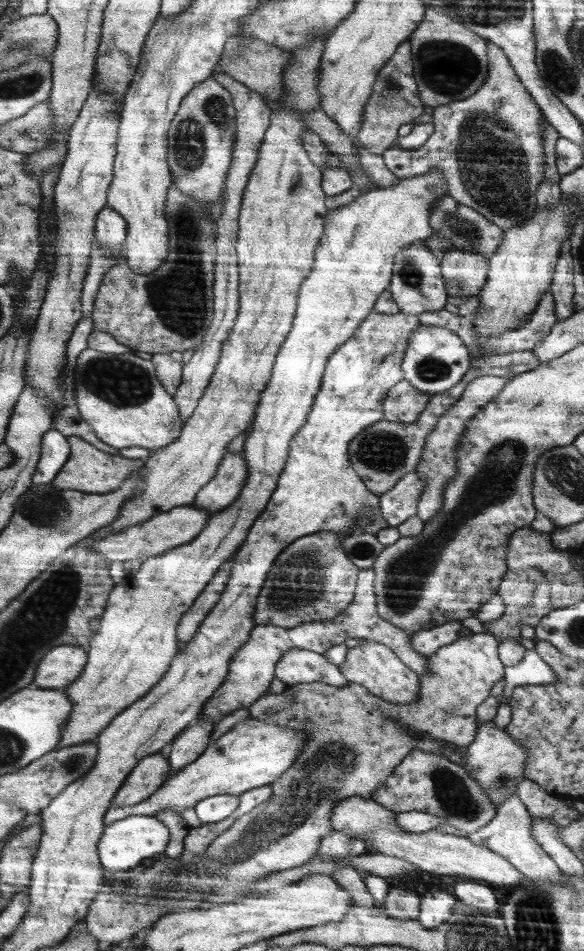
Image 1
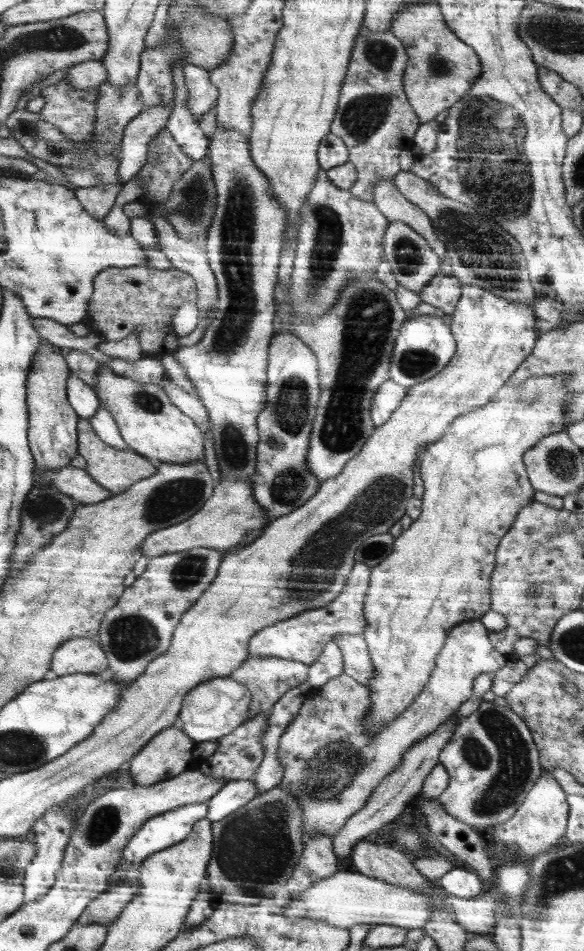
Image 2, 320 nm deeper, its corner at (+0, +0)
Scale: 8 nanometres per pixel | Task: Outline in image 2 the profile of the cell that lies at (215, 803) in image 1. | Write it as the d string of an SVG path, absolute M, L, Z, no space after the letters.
M253 779L228 781L226 786L209 800L206 819L212 823L227 819L239 808L250 803L258 793Z

